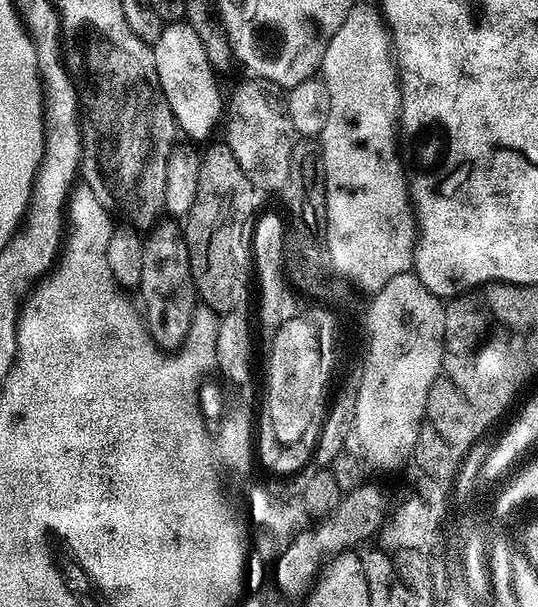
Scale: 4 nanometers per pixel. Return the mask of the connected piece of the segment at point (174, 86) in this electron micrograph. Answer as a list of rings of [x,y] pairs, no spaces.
[[[187,21],[169,23],[162,29],[162,37],[151,44],[154,53],[154,69],[158,69],[158,81],[162,85],[162,93],[166,93],[166,101],[176,118],[176,126],[192,139],[211,140],[216,126],[221,126],[222,116],[226,111],[226,95],[220,92],[218,73],[210,65],[210,57],[206,57],[206,49],[202,45],[198,33]]]

